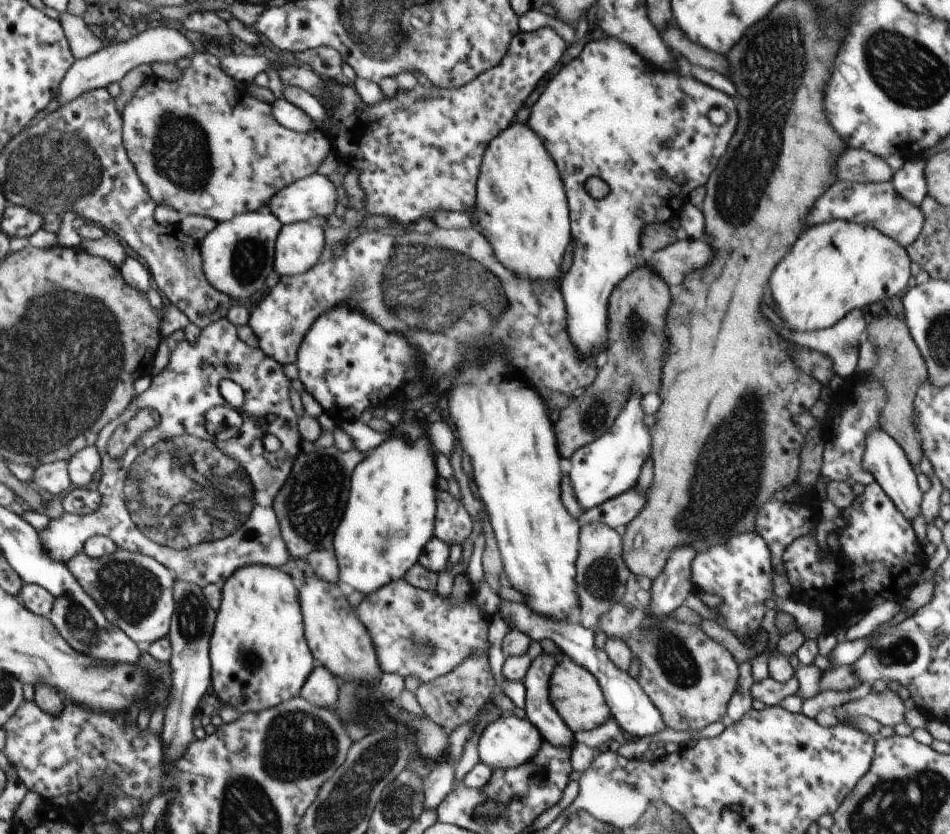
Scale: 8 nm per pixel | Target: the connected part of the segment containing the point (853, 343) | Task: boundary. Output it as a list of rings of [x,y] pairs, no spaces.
[[[854,309],[848,313],[842,320],[839,320],[836,326],[816,330],[816,332],[799,332],[785,329],[781,326],[774,327],[776,332],[784,339],[796,342],[801,346],[806,346],[810,350],[819,352],[820,354],[830,357],[834,374],[839,374],[844,379],[850,378],[858,372],[859,354],[863,345],[866,344],[865,333],[867,330],[866,321],[862,309]]]

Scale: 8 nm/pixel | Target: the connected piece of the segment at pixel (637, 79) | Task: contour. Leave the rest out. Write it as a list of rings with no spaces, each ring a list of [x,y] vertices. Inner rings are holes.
[[[612,37],[602,38],[602,40],[592,40],[585,44],[586,48],[580,52],[580,56],[569,61],[563,65],[560,72],[554,76],[546,86],[544,93],[540,95],[538,100],[532,106],[531,116],[526,123],[540,138],[544,141],[545,147],[548,149],[549,155],[555,160],[561,179],[565,186],[565,193],[567,196],[567,203],[569,206],[569,217],[571,218],[571,242],[573,244],[572,266],[566,272],[564,280],[562,280],[561,293],[565,300],[565,307],[567,308],[567,333],[570,335],[573,345],[581,355],[596,355],[602,356],[607,349],[608,344],[608,305],[609,298],[616,285],[625,279],[631,272],[634,272],[638,267],[646,264],[647,253],[642,247],[643,228],[650,223],[666,223],[672,218],[678,218],[680,210],[689,202],[689,194],[698,188],[698,186],[705,186],[710,178],[710,174],[714,172],[716,164],[720,162],[722,154],[728,148],[730,138],[736,132],[738,126],[738,112],[736,112],[736,104],[732,106],[732,98],[724,92],[720,92],[706,84],[700,84],[692,75],[678,76],[676,72],[664,72],[660,68],[652,68],[638,52],[630,48],[624,41],[620,42],[618,38],[614,40]],[[712,108],[724,108],[728,114],[728,122],[724,126],[714,126],[708,120],[708,112]],[[590,176],[598,176],[608,183],[610,187],[609,196],[603,199],[594,199],[590,197],[584,184]]]

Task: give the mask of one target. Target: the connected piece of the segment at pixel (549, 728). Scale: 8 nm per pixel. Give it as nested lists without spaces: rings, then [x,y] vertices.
[[[543,652],[531,662],[522,682],[526,688],[525,713],[542,735],[555,747],[574,748],[576,740],[573,730],[560,718],[549,699],[549,682],[558,663],[553,655]]]

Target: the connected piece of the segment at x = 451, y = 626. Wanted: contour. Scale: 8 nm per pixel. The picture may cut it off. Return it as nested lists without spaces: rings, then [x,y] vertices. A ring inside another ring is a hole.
[[[402,578],[366,595],[355,610],[358,618],[371,634],[382,673],[398,673],[404,678],[418,676],[420,682],[424,683],[450,672],[474,651],[482,649],[488,655],[490,644],[487,634],[492,615],[482,612],[474,604],[472,595],[463,604],[452,607],[450,596],[446,599],[440,598],[436,592],[413,587],[405,578]]]

